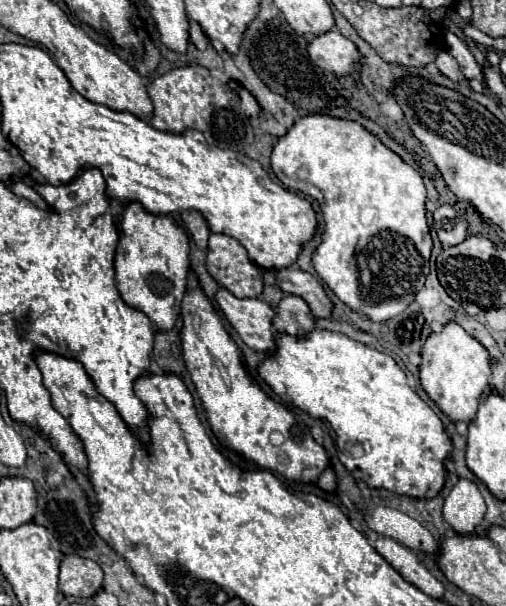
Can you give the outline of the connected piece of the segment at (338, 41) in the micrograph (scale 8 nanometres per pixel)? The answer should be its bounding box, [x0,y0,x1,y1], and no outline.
[308,29,364,75]

